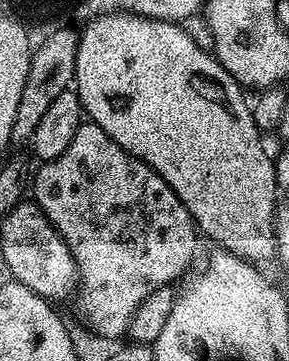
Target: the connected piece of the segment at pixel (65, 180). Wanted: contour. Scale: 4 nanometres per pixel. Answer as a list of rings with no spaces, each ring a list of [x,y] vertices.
[[[90,120],[74,132],[74,140],[70,140],[70,148],[66,148],[62,156],[43,163],[39,168],[41,170],[34,174],[30,190],[36,193],[36,205],[42,208],[52,227],[60,233],[76,261],[76,314],[98,337],[123,339],[138,304],[142,304],[150,292],[172,286],[175,278],[191,264],[198,239],[196,223],[158,172],[127,154]]]

